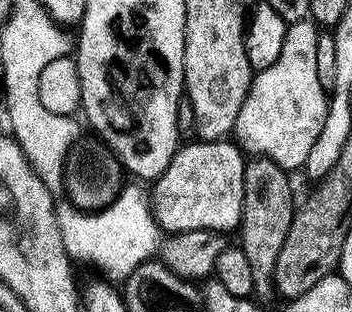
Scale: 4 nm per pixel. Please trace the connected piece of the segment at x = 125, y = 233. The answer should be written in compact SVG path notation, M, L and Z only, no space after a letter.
M124 187L115 203L96 213L80 211L70 199L59 198L55 201L55 216L59 219L61 238L72 261L84 260L87 264L96 264L112 276L112 281L119 280L115 282L126 281L142 264L154 261L165 239L151 213L148 193L139 188Z

